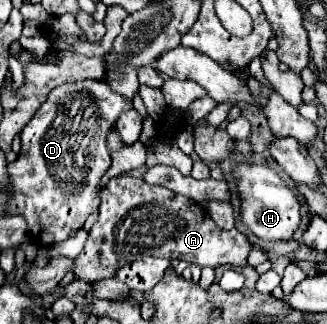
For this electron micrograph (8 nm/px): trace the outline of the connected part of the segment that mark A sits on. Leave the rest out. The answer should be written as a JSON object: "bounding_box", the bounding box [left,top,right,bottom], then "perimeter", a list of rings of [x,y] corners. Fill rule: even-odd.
{"bounding_box":[74,177,250,285],"perimeter":[[[112,177],[100,191],[100,215],[88,233],[82,253],[74,259],[74,279],[94,285],[116,275],[126,263],[160,251],[162,259],[180,259],[200,267],[246,265],[250,253],[248,239],[236,229],[220,229],[196,201],[176,195],[162,185],[148,185],[138,177]]]}

